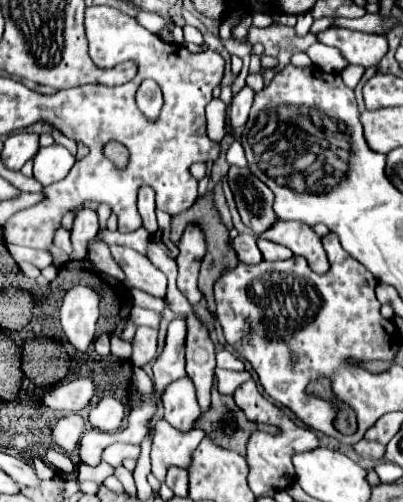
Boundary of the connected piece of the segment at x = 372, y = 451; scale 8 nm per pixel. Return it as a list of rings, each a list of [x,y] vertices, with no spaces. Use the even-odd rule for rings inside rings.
[[[362,440],[358,444],[354,444],[354,450],[358,452],[358,456],[362,458],[370,458],[370,460],[382,460],[384,458],[384,452],[386,452],[386,446],[384,444],[378,444],[378,442],[370,442],[370,440]]]

